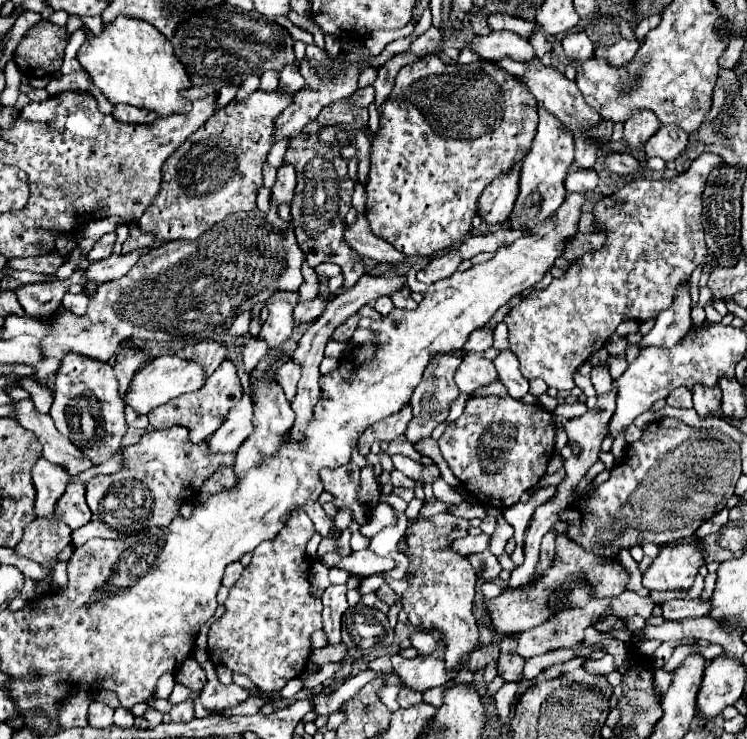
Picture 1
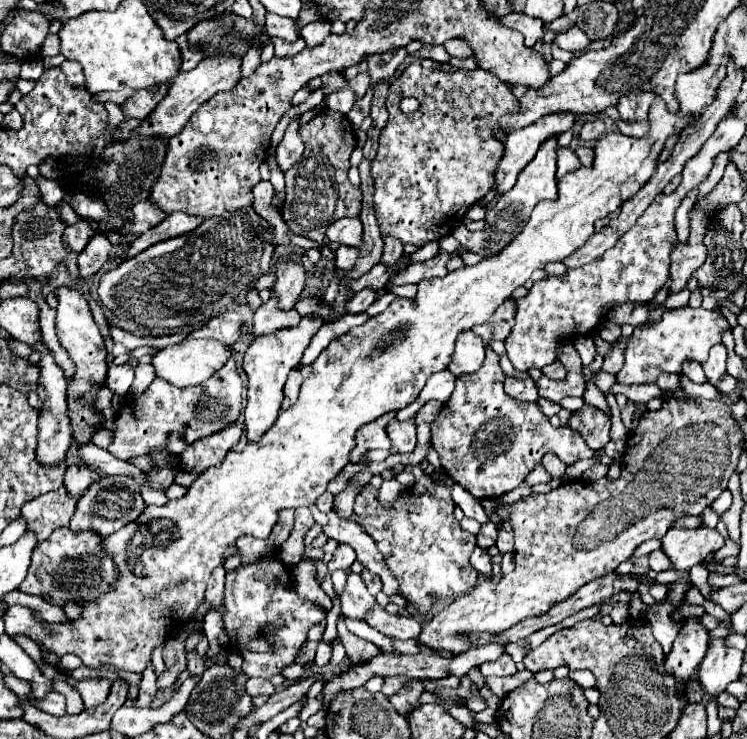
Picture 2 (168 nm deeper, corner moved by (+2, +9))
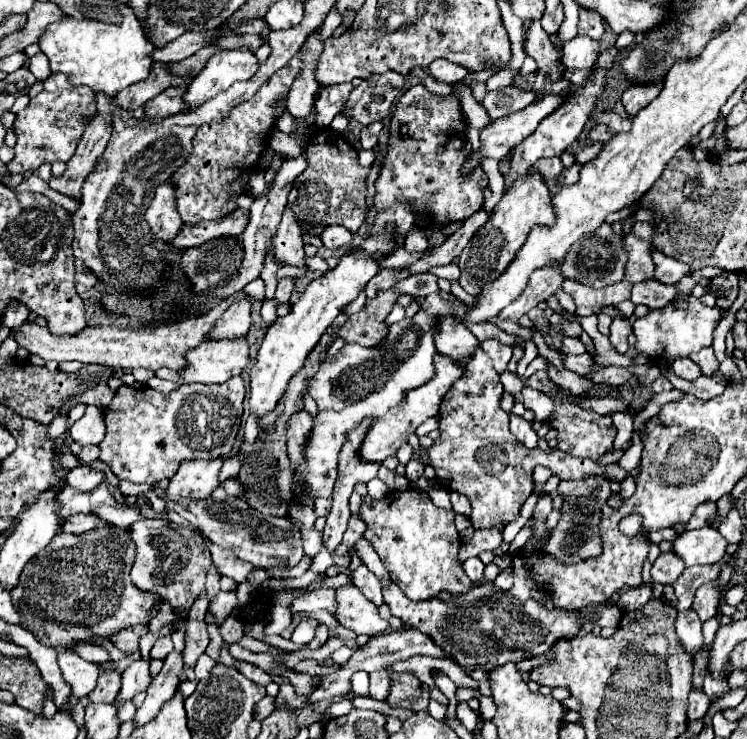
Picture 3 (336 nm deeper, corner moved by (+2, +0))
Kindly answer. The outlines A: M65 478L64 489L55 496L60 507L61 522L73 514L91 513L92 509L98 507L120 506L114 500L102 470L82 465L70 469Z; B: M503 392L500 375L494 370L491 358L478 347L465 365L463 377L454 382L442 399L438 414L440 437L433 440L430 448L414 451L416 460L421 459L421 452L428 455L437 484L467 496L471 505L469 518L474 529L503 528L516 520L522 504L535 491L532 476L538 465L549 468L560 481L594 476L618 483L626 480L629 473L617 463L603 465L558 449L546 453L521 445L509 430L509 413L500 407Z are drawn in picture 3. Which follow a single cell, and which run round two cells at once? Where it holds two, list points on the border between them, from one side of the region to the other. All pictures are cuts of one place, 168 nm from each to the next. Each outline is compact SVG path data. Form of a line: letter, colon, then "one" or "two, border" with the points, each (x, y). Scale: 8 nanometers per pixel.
A: two, border (104, 481), (90, 490), (80, 490), (66, 484)
B: one

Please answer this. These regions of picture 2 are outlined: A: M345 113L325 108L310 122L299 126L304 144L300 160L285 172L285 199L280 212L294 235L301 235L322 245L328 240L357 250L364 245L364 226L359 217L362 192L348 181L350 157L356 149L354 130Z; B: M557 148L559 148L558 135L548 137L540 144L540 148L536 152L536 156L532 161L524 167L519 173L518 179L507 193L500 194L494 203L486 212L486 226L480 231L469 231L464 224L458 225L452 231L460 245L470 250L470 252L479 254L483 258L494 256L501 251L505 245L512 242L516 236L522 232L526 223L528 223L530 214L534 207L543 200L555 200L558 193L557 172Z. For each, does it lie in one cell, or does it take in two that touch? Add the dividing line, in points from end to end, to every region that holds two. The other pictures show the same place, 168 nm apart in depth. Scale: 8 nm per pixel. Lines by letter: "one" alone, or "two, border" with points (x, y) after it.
A: two, border (358, 216), (346, 216), (335, 220), (326, 229), (327, 236)
B: one

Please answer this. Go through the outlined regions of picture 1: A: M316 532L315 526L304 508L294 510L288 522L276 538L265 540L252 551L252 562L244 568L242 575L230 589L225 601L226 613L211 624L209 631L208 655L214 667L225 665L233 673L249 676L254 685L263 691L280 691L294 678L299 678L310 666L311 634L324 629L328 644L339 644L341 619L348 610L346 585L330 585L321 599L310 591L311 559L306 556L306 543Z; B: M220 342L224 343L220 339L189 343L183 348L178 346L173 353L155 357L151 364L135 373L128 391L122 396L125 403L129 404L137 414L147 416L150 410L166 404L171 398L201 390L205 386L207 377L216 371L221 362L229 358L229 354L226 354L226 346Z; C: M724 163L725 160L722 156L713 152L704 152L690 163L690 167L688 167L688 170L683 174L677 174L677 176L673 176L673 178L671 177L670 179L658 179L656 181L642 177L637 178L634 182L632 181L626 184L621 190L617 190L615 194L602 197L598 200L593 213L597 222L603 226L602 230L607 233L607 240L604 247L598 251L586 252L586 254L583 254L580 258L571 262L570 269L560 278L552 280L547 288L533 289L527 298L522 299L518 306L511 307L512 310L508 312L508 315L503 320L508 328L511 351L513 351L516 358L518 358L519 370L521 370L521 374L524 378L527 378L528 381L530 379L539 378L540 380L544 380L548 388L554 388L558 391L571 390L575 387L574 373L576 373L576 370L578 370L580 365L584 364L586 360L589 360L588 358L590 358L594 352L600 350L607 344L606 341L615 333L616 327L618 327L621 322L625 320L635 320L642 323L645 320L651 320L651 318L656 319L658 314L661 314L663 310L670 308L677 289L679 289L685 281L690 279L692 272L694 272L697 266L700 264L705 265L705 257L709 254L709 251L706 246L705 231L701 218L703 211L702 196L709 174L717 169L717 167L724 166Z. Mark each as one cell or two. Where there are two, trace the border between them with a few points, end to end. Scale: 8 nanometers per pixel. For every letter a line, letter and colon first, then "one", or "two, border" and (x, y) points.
A: two, border (321, 599), (322, 614), (323, 628)
B: two, border (172, 353), (185, 359), (197, 361), (202, 366), (206, 377)
C: one

